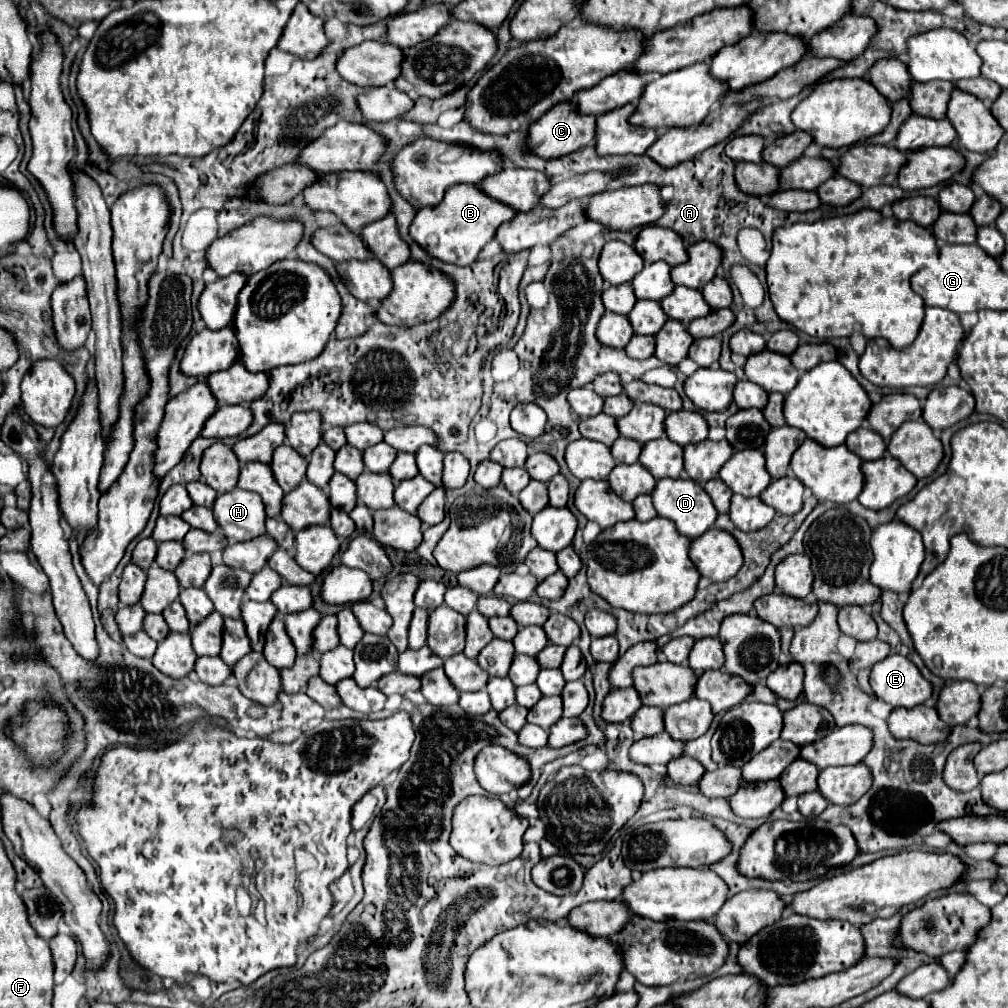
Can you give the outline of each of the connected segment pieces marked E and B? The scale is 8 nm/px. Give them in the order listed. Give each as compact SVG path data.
M890 654L872 668L870 686L874 696L890 706L914 708L932 696L932 684L900 654Z
M456 184L454 188L446 190L446 196L438 206L420 208L416 212L410 224L410 238L432 258L438 258L446 264L468 266L476 262L478 252L494 238L496 228L512 218L512 208L484 196L484 192L478 192L474 184Z

